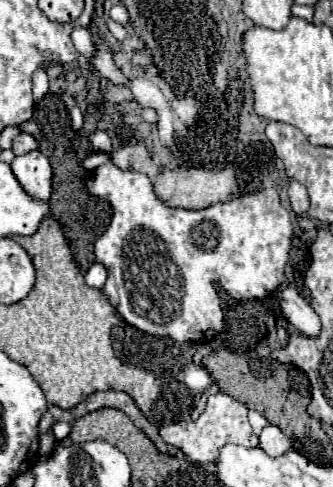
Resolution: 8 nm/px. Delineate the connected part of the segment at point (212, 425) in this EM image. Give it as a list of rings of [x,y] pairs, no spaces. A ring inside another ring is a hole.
[[[220,391],[220,393],[208,397],[208,405],[206,405],[204,413],[194,423],[184,421],[184,423],[166,425],[160,429],[160,435],[168,445],[178,447],[190,461],[194,461],[194,463],[216,463],[220,449],[228,443],[244,445],[244,447],[256,447],[258,445],[258,437],[252,433],[246,413],[248,413],[248,407],[244,403],[240,403],[234,397]]]

